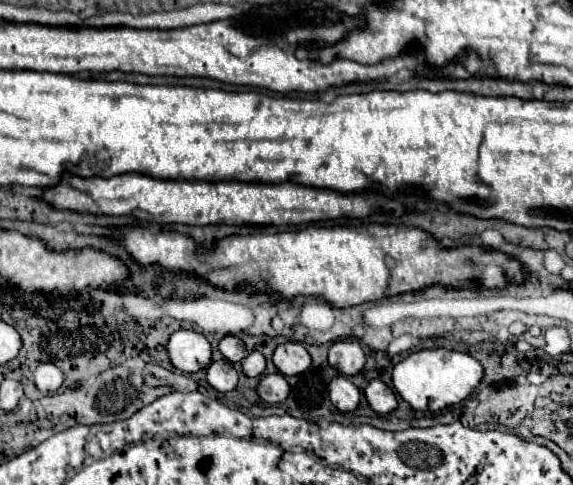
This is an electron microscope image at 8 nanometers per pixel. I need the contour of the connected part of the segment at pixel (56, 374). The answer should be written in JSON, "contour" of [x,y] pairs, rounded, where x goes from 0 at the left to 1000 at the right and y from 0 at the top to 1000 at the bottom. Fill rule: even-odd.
{"contour":[[[70,751],[59,763],[59,792],[73,812],[98,808],[108,796],[108,767],[94,751]]]}

